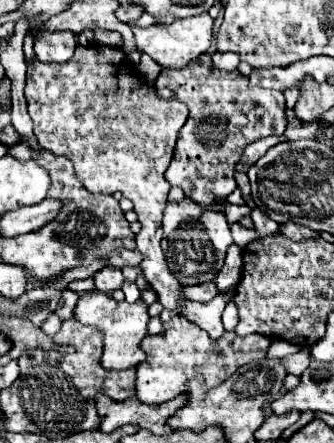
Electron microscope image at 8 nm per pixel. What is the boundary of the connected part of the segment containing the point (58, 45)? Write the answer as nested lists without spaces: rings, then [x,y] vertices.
[[[47,33],[43,41],[35,43],[35,57],[41,63],[65,63],[73,57],[77,39],[73,33]]]

